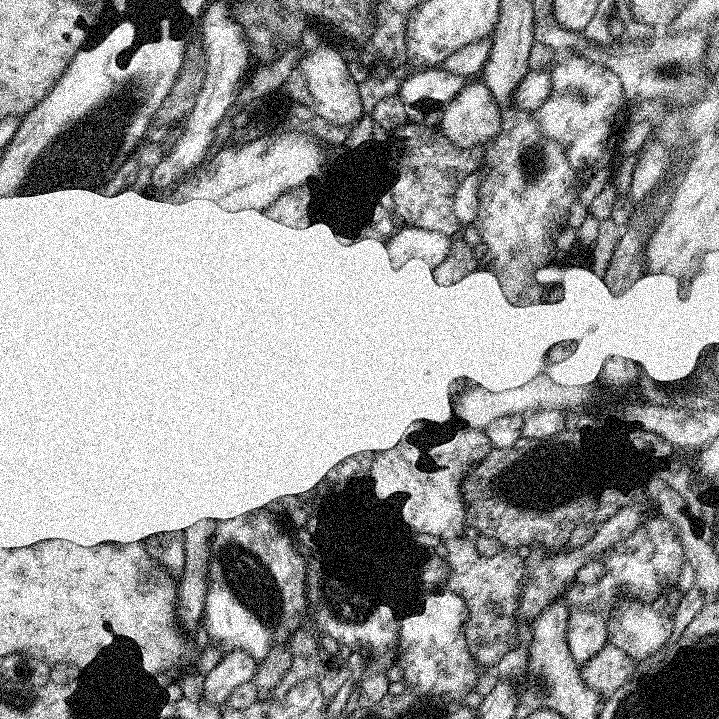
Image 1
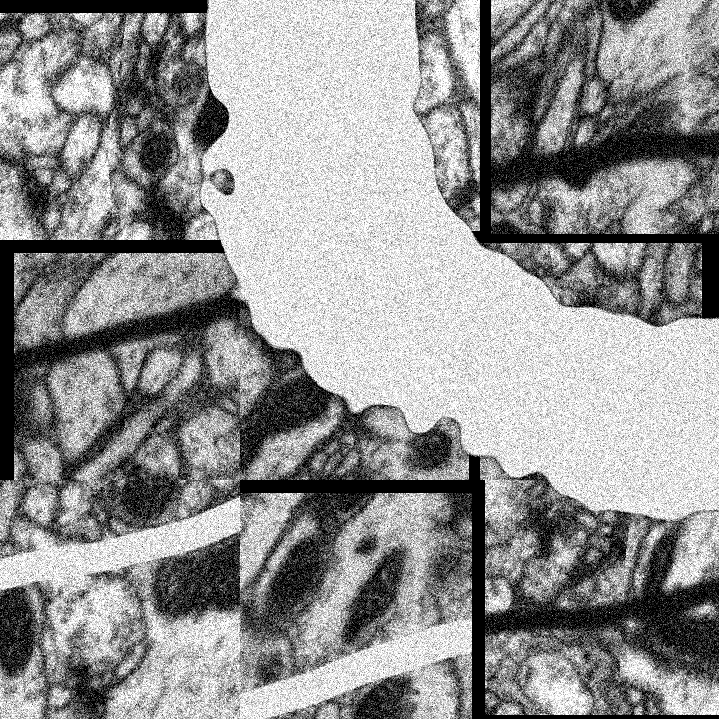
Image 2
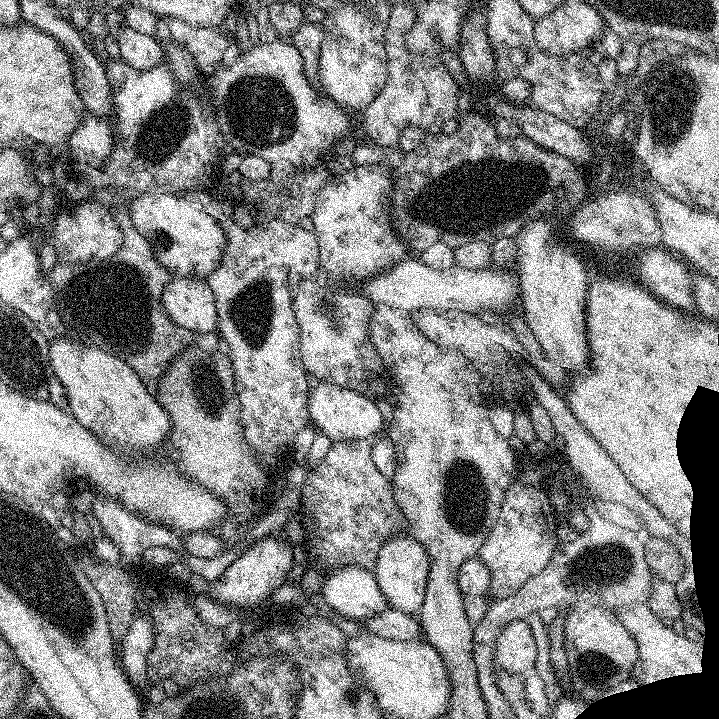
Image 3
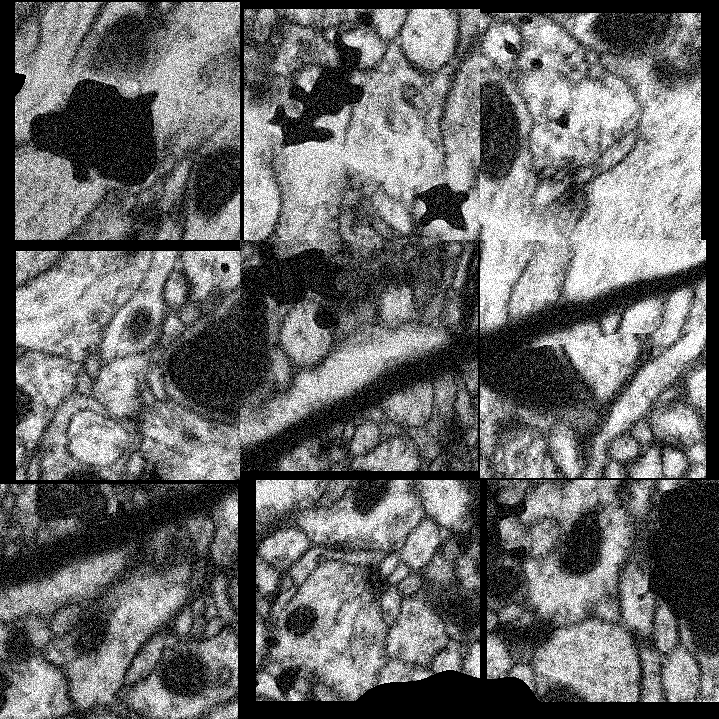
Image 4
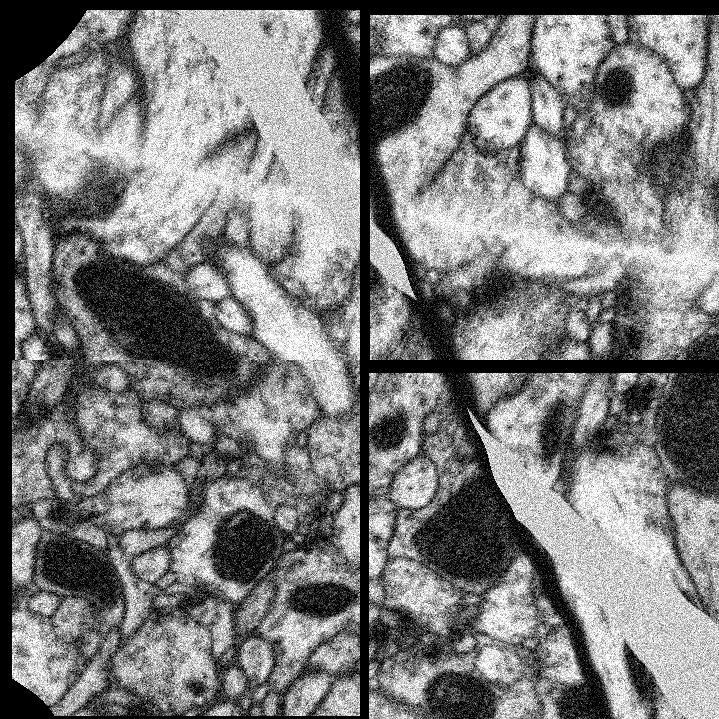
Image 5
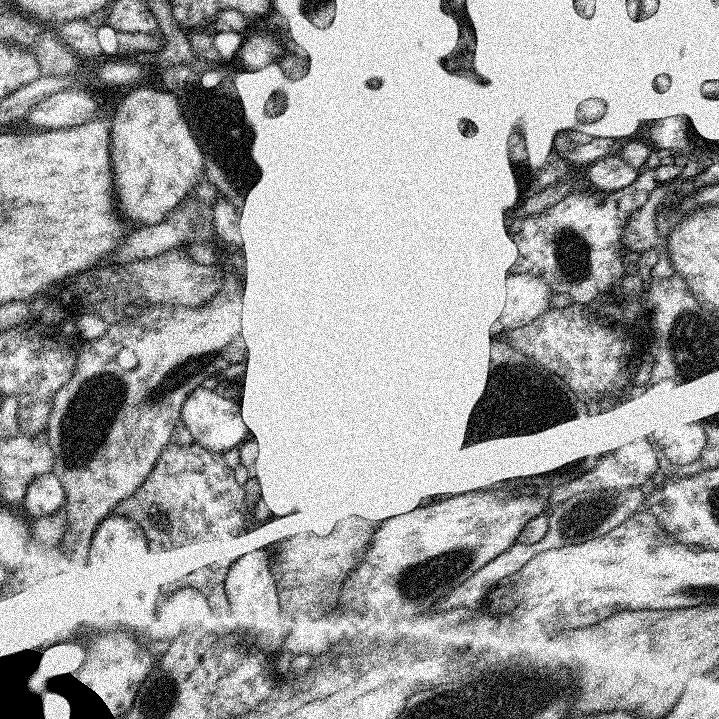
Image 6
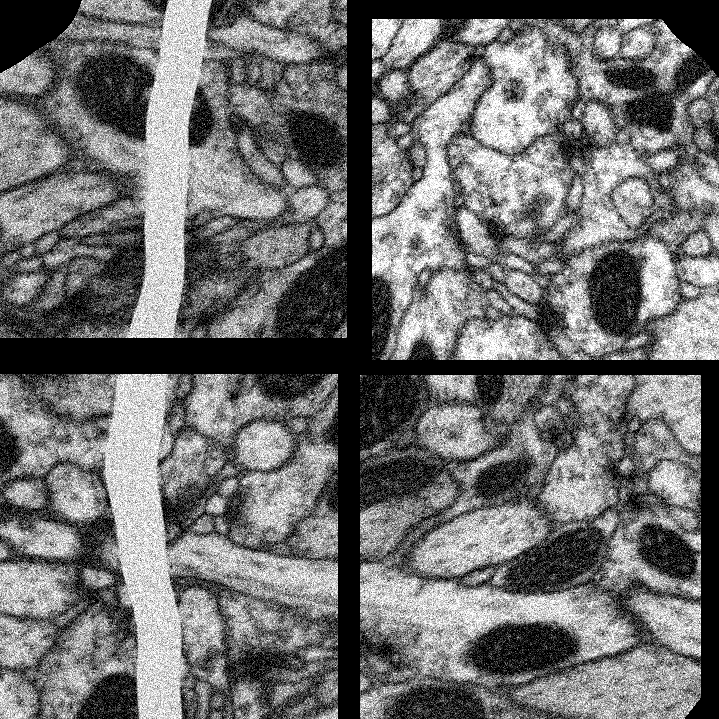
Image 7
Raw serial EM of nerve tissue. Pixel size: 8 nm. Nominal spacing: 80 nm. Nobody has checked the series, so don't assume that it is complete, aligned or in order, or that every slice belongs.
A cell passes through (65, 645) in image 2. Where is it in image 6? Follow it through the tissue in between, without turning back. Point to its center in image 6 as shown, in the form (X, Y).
(36, 361)

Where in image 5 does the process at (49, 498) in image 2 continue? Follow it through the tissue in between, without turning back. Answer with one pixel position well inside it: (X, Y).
(452, 47)

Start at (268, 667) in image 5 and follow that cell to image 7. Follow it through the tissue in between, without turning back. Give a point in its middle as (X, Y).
(701, 271)

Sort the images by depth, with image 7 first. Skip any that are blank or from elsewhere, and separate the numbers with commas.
7, 1, 3, 5, 6, 4, 2

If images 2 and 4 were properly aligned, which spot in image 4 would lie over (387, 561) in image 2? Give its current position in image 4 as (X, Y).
(204, 55)

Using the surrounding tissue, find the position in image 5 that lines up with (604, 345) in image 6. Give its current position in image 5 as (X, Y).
(428, 618)

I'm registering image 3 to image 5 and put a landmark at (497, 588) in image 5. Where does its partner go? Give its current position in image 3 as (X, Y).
(38, 296)

